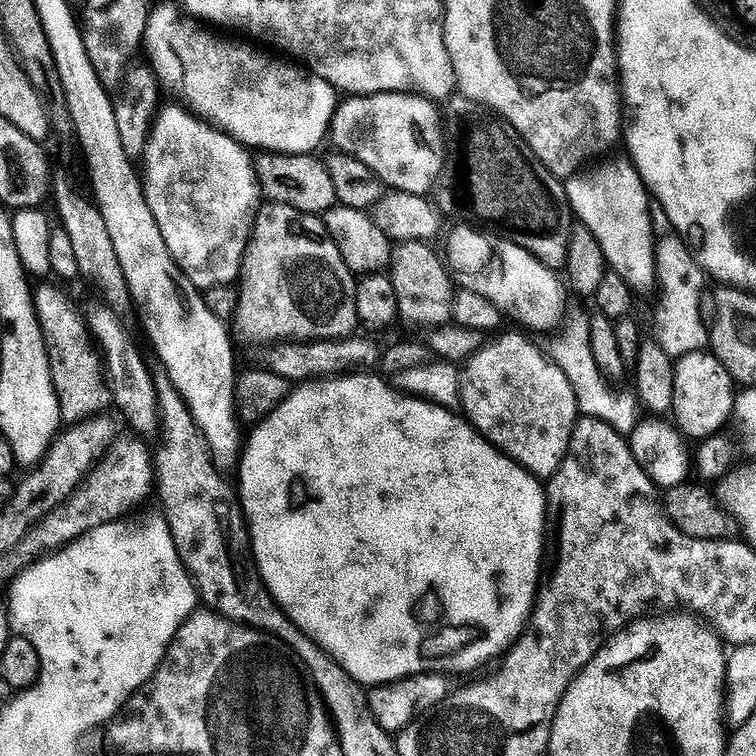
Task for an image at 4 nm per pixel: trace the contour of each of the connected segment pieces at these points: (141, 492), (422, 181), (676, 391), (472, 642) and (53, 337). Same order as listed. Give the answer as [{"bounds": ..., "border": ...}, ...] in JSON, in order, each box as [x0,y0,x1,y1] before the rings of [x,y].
[{"bounds":[28,450,154,550],"border":[[[114,450],[110,454],[112,460],[108,466],[98,470],[96,482],[82,494],[75,498],[72,508],[62,516],[62,520],[51,520],[47,515],[41,519],[41,523],[34,526],[34,534],[30,534],[28,544],[30,546],[51,546],[53,550],[68,547],[73,540],[79,540],[81,536],[92,532],[103,524],[115,524],[127,512],[132,512],[148,495],[154,492],[154,456],[151,451],[142,450]]]},{"bounds":[329,92,448,198],"border":[[[379,92],[377,95],[353,96],[343,99],[332,116],[329,128],[339,153],[347,157],[356,156],[385,187],[394,192],[404,192],[422,198],[437,182],[443,164],[448,160],[448,149],[442,132],[442,118],[439,105],[420,93]]]},{"bounds":[671,350,738,441],"border":[[[703,350],[686,353],[674,364],[673,402],[671,415],[676,415],[674,424],[689,441],[707,441],[707,436],[720,432],[728,419],[733,419],[738,388],[732,375],[722,366],[722,362],[711,351]]]},{"bounds":[238,374,546,686],"border":[[[347,374],[339,378],[320,378],[315,382],[301,383],[288,397],[276,407],[270,415],[264,417],[259,424],[251,429],[252,437],[247,437],[242,448],[242,455],[238,460],[240,468],[240,504],[244,507],[244,516],[248,519],[248,528],[252,531],[252,552],[256,555],[256,564],[260,567],[259,579],[273,600],[287,612],[292,623],[300,631],[305,632],[318,647],[323,648],[333,660],[338,661],[348,671],[348,675],[361,685],[386,686],[391,682],[399,682],[407,677],[422,676],[425,674],[443,674],[442,672],[472,672],[483,666],[487,660],[495,661],[501,654],[520,639],[532,615],[536,602],[538,585],[541,583],[540,559],[544,556],[544,536],[546,540],[546,492],[541,481],[527,472],[504,453],[496,449],[488,440],[485,440],[467,419],[461,418],[455,411],[441,408],[423,398],[409,398],[401,394],[395,387],[383,384],[376,374]]]},{"bounds":[34,292,113,426],"border":[[[40,292],[34,296],[36,313],[44,330],[44,343],[50,349],[52,385],[58,394],[60,418],[65,425],[80,426],[96,416],[107,404],[113,403],[113,389],[106,379],[101,357],[92,353],[88,345],[89,327],[85,317],[68,302],[62,293]]]}]

